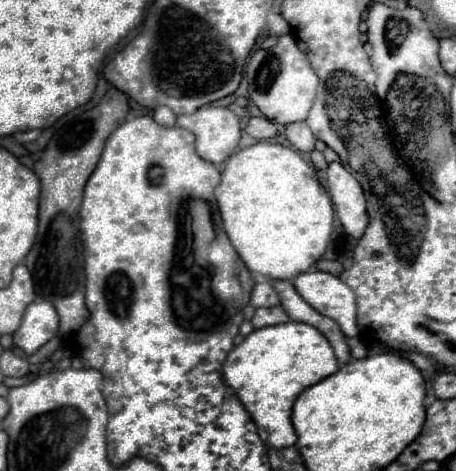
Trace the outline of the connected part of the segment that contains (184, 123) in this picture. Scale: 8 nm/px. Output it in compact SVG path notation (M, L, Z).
M202 106L192 114L182 114L178 126L194 132L196 152L212 164L222 164L240 142L238 116L222 106Z

